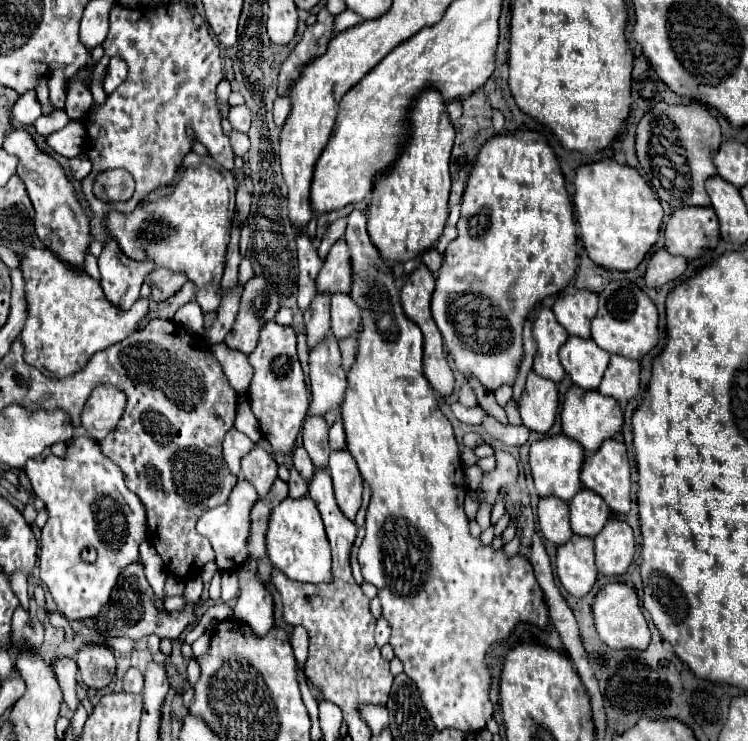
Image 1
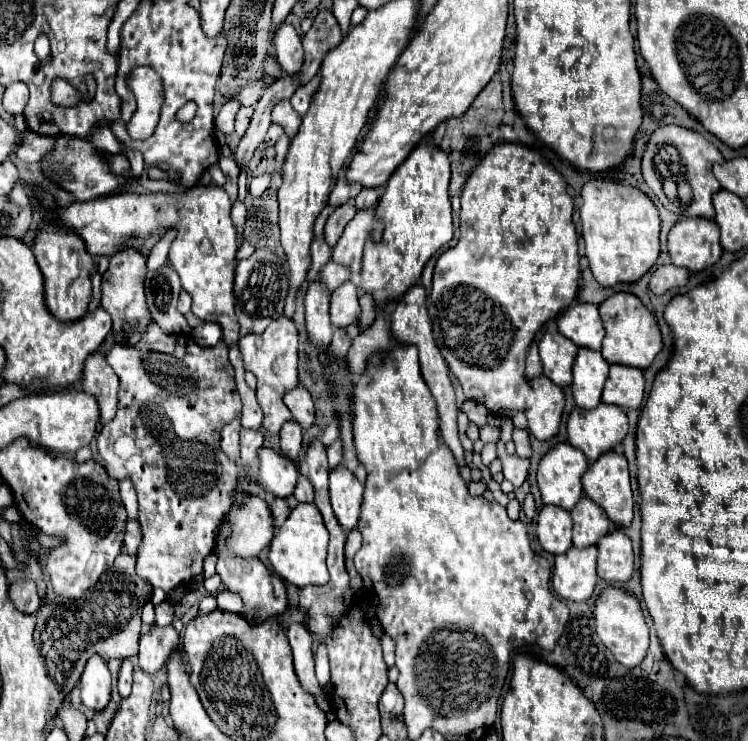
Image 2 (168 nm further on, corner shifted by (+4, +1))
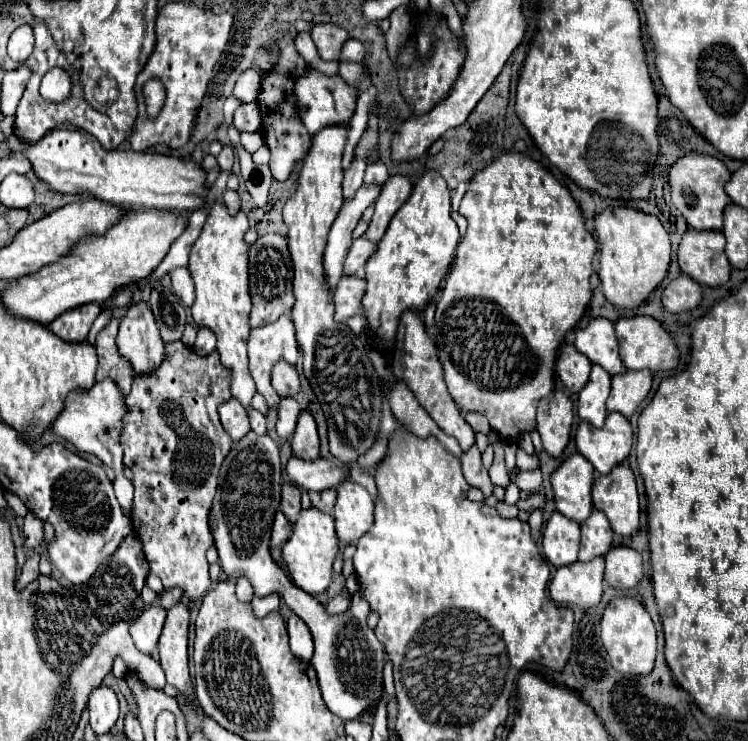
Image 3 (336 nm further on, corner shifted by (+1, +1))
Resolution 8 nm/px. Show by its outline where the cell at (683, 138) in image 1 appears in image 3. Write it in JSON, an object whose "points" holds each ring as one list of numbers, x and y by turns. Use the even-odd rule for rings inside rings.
{"points":[[689,153,681,157,669,169,669,183,671,183,671,197,675,207,683,213,691,229,699,231,721,231,723,227,723,209,731,203,729,195,725,193,725,183,731,179,727,167,709,155]]}

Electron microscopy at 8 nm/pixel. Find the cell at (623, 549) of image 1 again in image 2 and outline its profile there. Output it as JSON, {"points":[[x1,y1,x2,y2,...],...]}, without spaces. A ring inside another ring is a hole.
{"points":[[612,529,598,541,598,577,624,583,634,571,632,541,622,529]]}

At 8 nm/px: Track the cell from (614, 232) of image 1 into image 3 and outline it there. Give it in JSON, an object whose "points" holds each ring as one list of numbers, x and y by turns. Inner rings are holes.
{"points":[[615,207,615,209,609,209,605,215,595,217,595,233,599,241,599,265,601,265,599,279,601,279,603,295,607,297,609,303,613,303,619,309,639,307,659,287,659,283,667,277,667,271,669,271,671,241,665,227,655,215,645,215,629,207]]}

